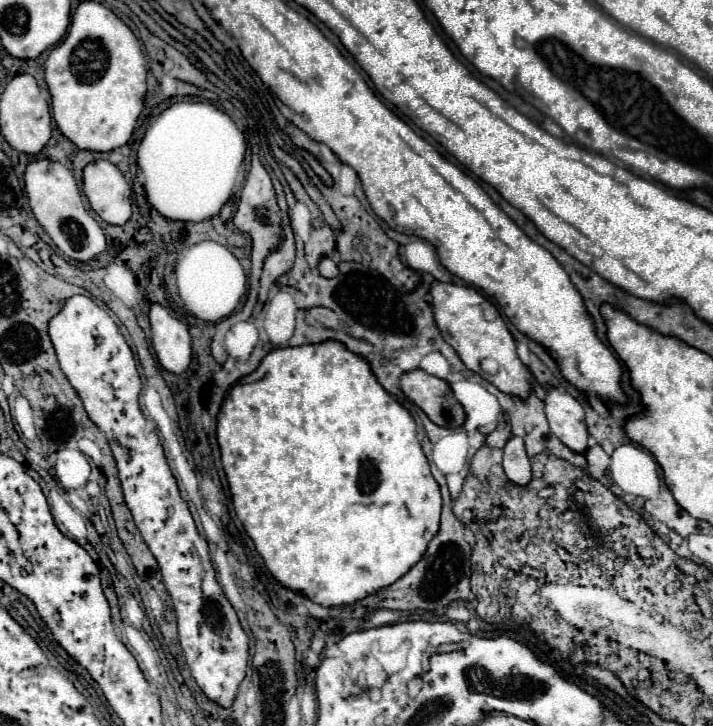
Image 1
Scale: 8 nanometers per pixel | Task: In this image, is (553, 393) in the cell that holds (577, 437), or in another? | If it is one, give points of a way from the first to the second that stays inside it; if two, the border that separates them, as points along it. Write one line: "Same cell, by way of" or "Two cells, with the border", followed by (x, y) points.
Same cell, by way of (563, 415)

